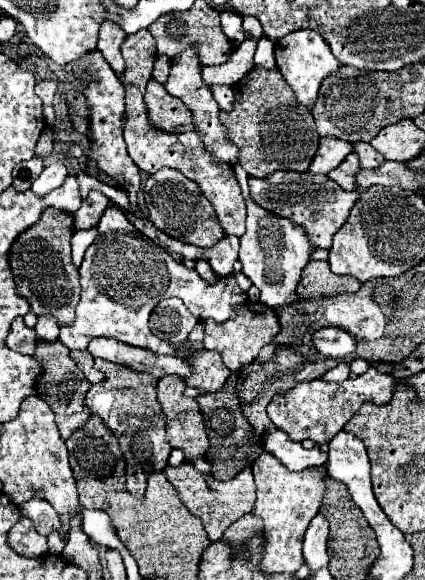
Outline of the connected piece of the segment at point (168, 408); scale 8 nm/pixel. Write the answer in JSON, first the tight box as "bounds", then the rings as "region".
{"bounds":[157,376,209,460],"region":[[[165,376],[157,384],[157,400],[165,412],[165,418],[167,418],[167,442],[173,448],[183,450],[185,460],[193,460],[193,458],[205,456],[205,452],[209,448],[209,438],[207,438],[203,418],[199,414],[195,398],[185,396],[183,390],[185,390],[185,382],[179,376]]]}

